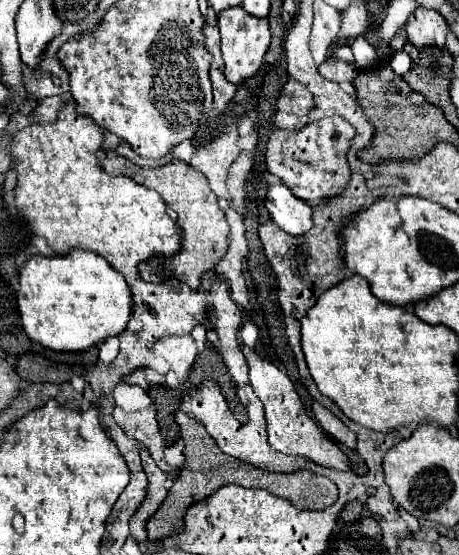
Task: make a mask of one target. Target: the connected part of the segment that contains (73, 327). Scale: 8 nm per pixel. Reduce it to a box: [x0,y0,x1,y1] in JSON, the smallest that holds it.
[18,250,134,352]

